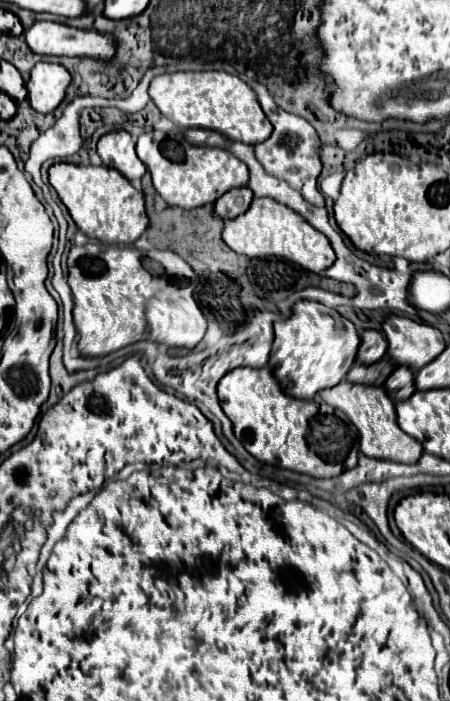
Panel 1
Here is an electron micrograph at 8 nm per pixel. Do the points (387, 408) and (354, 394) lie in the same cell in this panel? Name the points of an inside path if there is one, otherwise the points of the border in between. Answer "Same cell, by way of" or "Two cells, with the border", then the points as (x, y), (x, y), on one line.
Same cell, by way of (377, 392)

